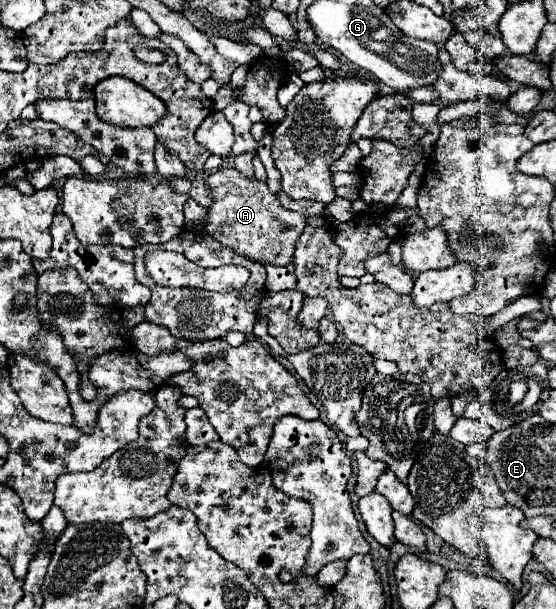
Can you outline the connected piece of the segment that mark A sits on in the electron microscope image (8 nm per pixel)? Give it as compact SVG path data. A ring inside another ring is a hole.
M218 168L216 172L208 174L204 180L206 180L208 194L214 198L214 204L208 208L204 222L188 224L188 226L184 226L184 230L206 232L206 234L214 236L214 240L218 240L220 244L232 248L234 254L244 256L252 262L262 262L262 264L272 264L272 266L286 266L292 262L294 244L306 226L304 214L284 208L278 202L278 198L268 190L266 182L258 182L256 178L244 178L236 168Z

